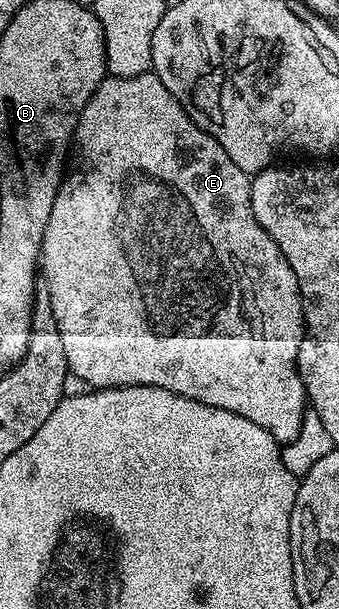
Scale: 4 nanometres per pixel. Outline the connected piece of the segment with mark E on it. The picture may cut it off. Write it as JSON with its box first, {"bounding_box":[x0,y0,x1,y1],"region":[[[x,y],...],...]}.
{"bounding_box":[39,72,309,443],"region":[[[154,72],[142,73],[136,77],[108,76],[99,84],[95,94],[88,99],[87,106],[79,114],[79,121],[75,125],[73,148],[69,153],[69,168],[64,172],[63,180],[59,182],[59,189],[53,199],[53,211],[49,211],[49,223],[45,223],[45,235],[43,236],[43,246],[39,252],[39,260],[41,262],[41,281],[42,284],[49,287],[49,303],[53,303],[53,319],[57,319],[57,331],[61,331],[61,344],[65,347],[68,370],[73,375],[78,375],[80,379],[85,379],[85,383],[89,383],[92,390],[120,389],[134,385],[161,387],[165,391],[185,395],[185,399],[193,399],[197,403],[205,403],[209,407],[221,407],[225,411],[233,411],[233,415],[241,415],[241,419],[249,419],[249,423],[257,423],[257,427],[265,427],[265,431],[269,431],[269,435],[273,435],[273,439],[280,443],[297,439],[297,435],[301,431],[301,423],[309,409],[307,392],[301,383],[299,369],[295,365],[297,351],[301,351],[301,339],[305,332],[303,300],[299,294],[297,275],[293,271],[293,267],[289,267],[285,255],[281,255],[275,240],[263,230],[261,223],[257,223],[257,219],[253,215],[251,177],[245,171],[241,171],[241,167],[237,167],[237,163],[233,163],[233,159],[229,159],[229,155],[225,155],[225,147],[221,147],[221,143],[217,143],[217,139],[213,139],[213,135],[201,131],[201,127],[197,127],[197,123],[193,123],[193,119],[189,119],[189,115],[183,110],[181,103],[167,90],[165,83],[161,83],[161,79],[155,76]]]}

